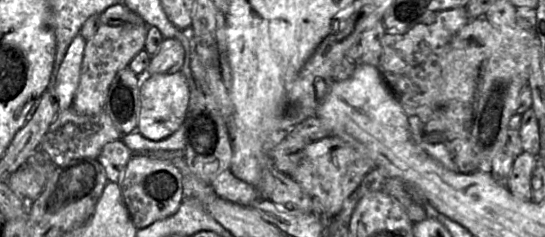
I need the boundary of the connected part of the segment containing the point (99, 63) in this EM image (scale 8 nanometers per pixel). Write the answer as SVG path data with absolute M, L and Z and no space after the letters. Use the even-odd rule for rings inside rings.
M101 24L86 43L73 109L83 115L97 115L104 107L109 88L119 71L144 49L147 26Z

